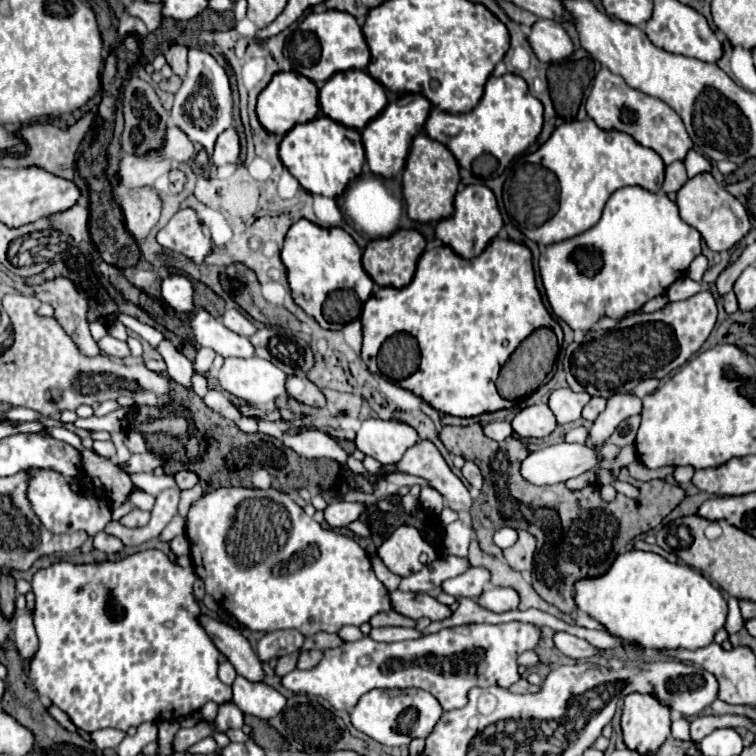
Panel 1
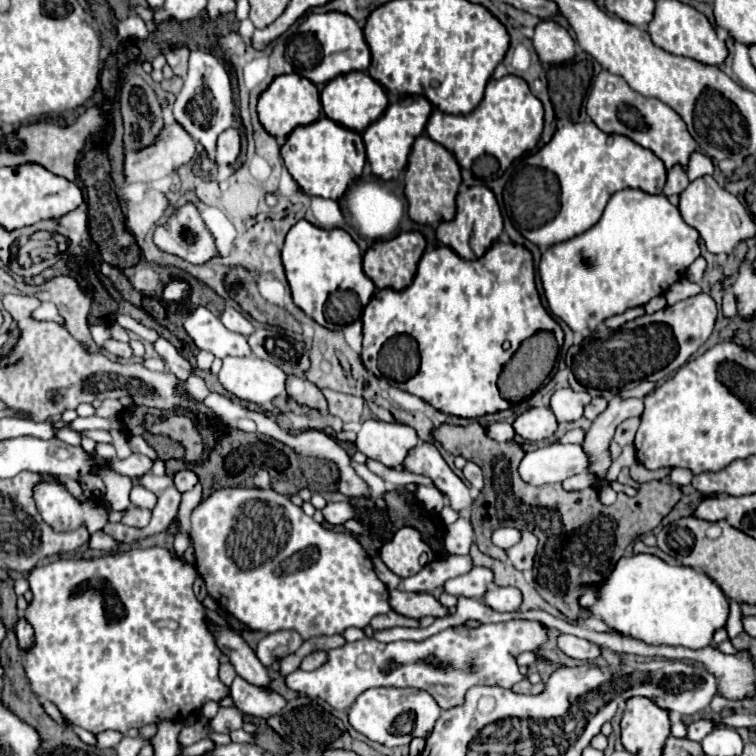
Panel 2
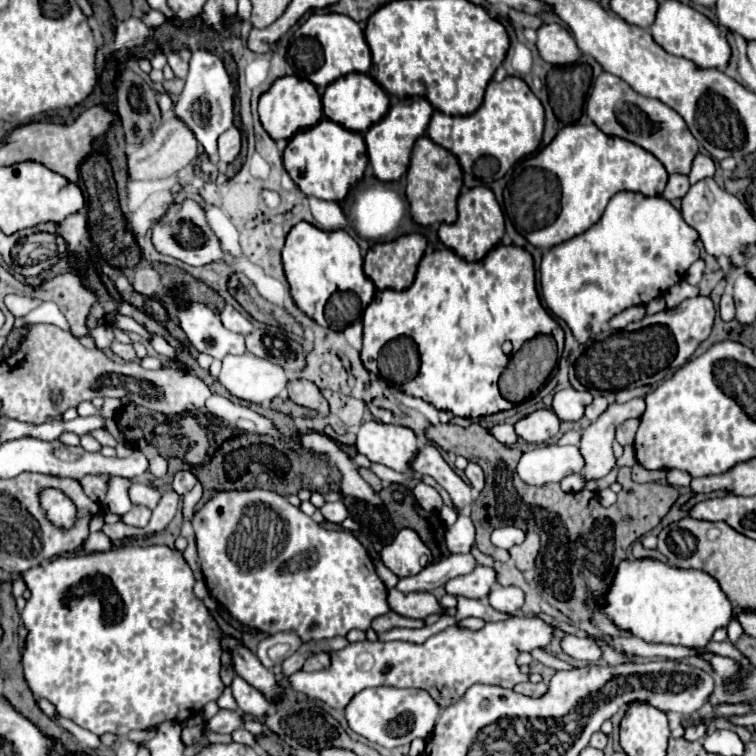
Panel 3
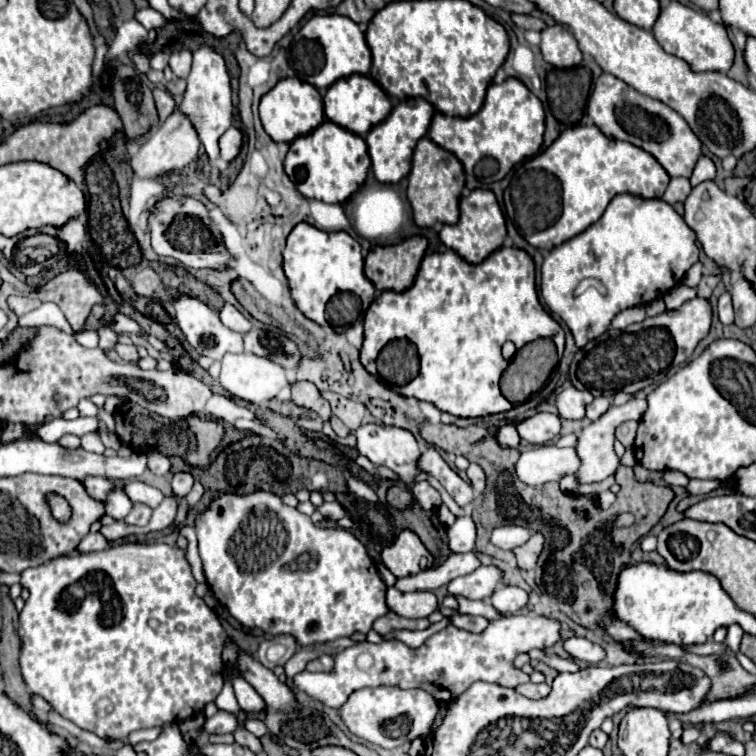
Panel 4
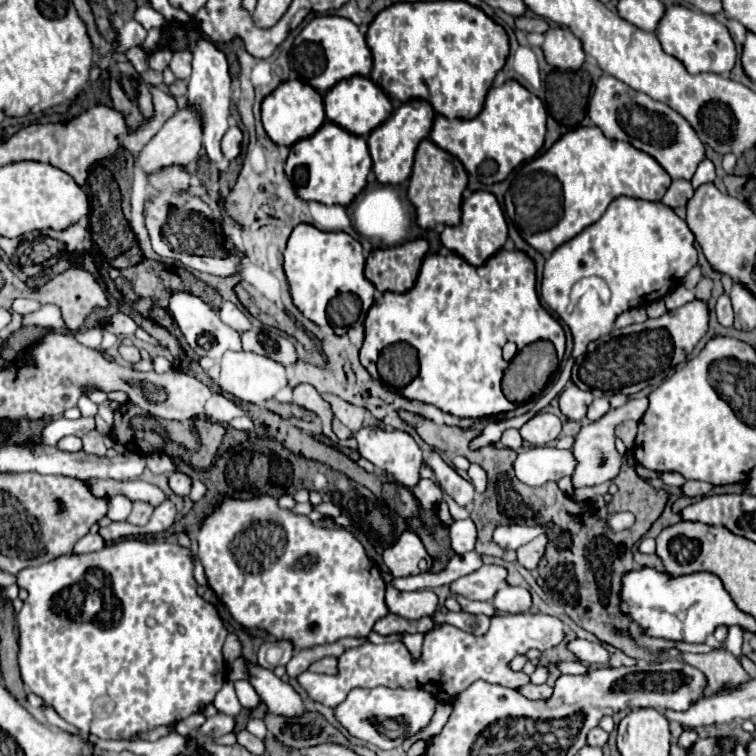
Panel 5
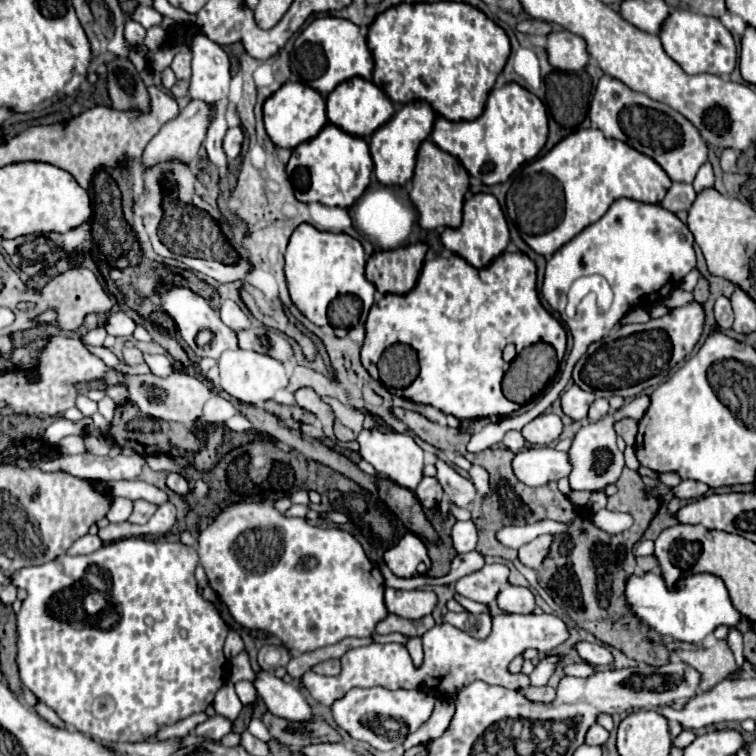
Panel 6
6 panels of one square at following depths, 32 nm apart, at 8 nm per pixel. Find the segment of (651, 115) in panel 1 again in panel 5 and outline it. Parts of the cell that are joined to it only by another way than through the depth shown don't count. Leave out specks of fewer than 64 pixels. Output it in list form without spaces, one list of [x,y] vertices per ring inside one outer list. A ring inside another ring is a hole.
[[[602,74],[596,82],[588,104],[588,116],[606,138],[630,142],[634,148],[654,156],[658,164],[670,174],[670,178],[690,180],[696,172],[696,166],[704,160],[704,144],[700,142],[694,128],[678,112],[642,92],[632,90],[610,74]]]

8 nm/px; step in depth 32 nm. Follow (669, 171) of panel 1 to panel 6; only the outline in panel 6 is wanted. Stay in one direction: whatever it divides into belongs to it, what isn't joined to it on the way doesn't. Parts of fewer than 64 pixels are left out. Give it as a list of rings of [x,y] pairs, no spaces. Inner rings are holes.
[[[672,184],[670,190],[666,192],[664,200],[662,200],[662,206],[670,212],[678,212],[678,210],[688,210],[690,204],[694,202],[696,198],[696,192],[690,184]]]

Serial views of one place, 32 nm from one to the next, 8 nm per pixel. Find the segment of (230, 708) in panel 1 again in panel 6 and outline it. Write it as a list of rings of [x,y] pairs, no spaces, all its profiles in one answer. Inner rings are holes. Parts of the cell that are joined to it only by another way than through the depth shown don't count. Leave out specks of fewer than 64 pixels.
[[[218,714],[212,716],[212,718],[208,718],[204,724],[200,724],[196,728],[198,736],[202,736],[202,738],[210,736],[210,740],[220,740],[228,732],[232,732],[232,720],[226,718],[226,716],[218,716]]]

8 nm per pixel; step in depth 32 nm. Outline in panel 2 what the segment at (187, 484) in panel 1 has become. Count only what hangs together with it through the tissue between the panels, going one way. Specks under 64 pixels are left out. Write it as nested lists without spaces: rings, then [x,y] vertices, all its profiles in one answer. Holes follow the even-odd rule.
[[[182,470],[182,472],[178,472],[178,474],[174,476],[174,484],[176,484],[176,488],[178,488],[180,492],[192,490],[196,482],[198,482],[198,476],[196,476],[194,472],[190,472],[190,470]]]

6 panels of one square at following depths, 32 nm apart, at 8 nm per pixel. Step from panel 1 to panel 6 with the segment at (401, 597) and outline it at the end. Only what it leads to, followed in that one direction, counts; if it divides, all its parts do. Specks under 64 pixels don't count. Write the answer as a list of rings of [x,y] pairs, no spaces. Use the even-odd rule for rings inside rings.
[[[386,588],[386,608],[388,612],[408,618],[408,620],[418,620],[426,614],[432,614],[436,606],[436,594],[430,590],[394,590]]]

